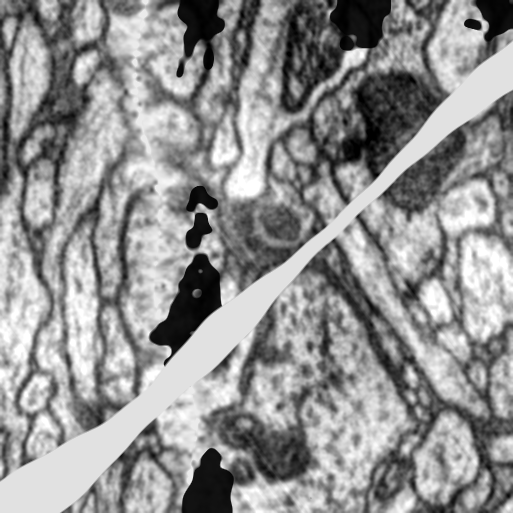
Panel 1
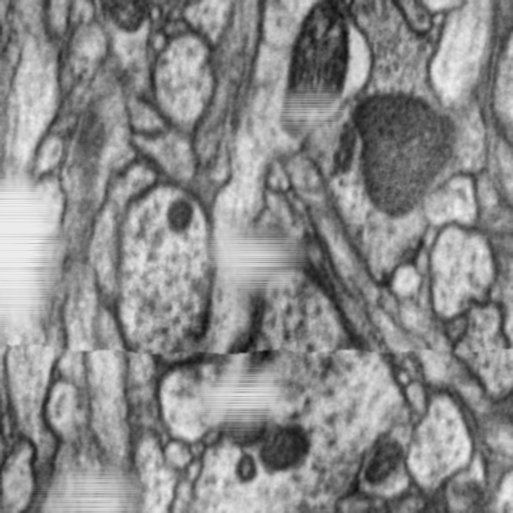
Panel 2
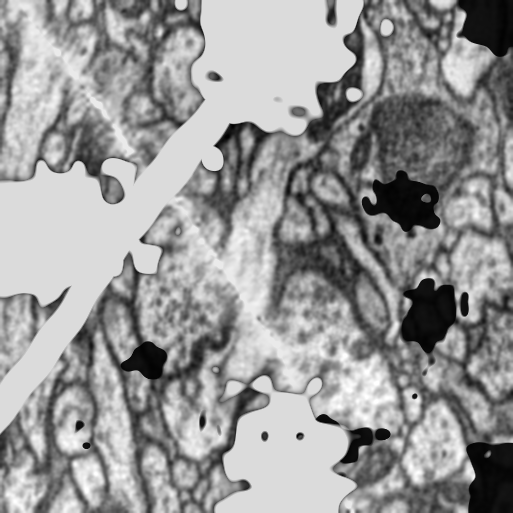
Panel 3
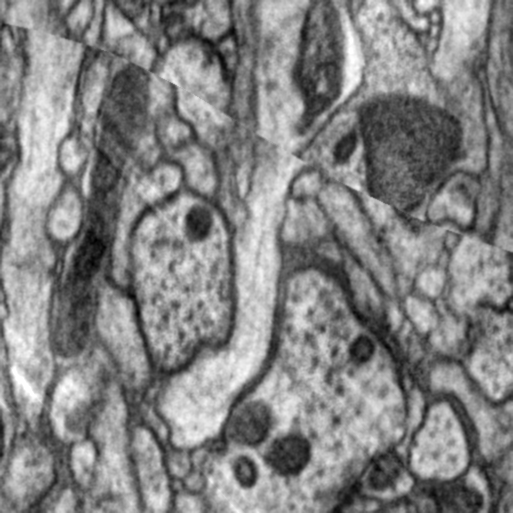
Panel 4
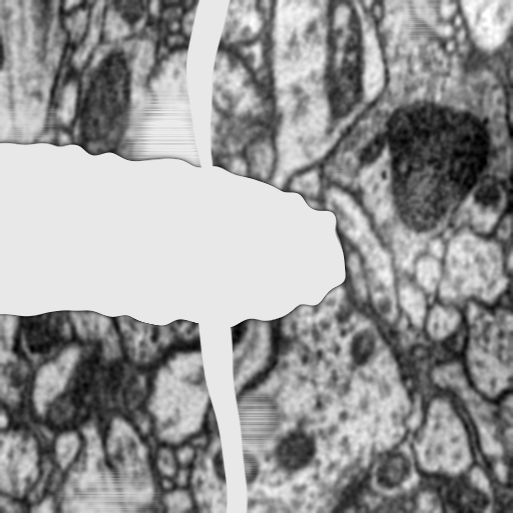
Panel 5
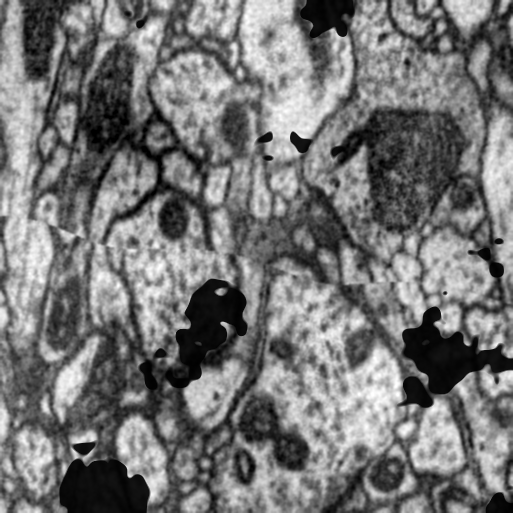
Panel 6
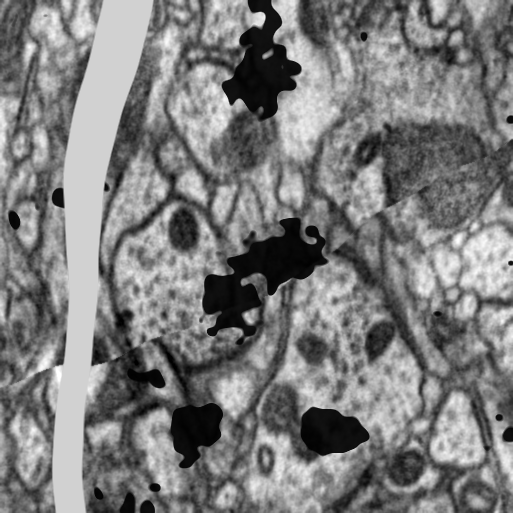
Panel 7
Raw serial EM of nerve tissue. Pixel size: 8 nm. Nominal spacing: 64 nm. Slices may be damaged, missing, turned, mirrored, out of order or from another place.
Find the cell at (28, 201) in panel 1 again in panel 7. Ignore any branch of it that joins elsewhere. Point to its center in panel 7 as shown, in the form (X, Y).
(29, 215)

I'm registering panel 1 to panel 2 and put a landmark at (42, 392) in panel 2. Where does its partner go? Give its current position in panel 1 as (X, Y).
(18, 381)

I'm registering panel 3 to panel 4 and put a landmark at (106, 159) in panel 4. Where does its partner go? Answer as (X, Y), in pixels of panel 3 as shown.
(87, 150)

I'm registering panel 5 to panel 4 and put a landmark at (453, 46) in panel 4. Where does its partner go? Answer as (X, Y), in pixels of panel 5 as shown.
(477, 50)

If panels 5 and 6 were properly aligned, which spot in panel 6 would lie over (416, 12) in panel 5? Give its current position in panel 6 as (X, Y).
(392, 10)

